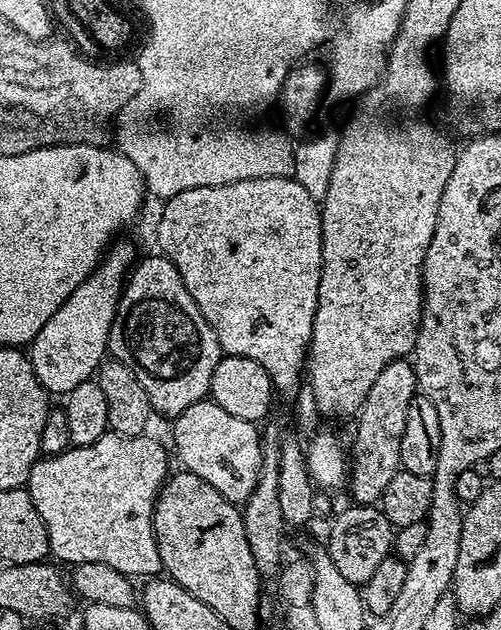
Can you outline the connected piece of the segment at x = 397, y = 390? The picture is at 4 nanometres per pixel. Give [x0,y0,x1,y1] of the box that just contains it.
[348,359,418,505]

